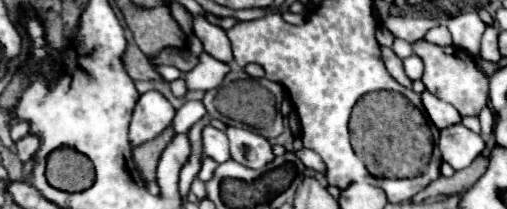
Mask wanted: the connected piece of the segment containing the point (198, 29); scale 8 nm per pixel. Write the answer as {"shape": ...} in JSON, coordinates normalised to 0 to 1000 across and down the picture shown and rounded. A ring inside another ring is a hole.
{"shape":[[[402,77],[383,86],[383,163],[398,191],[402,249],[422,268],[434,297],[454,297],[458,287],[458,230],[446,153],[434,124],[422,124],[406,105]]]}

